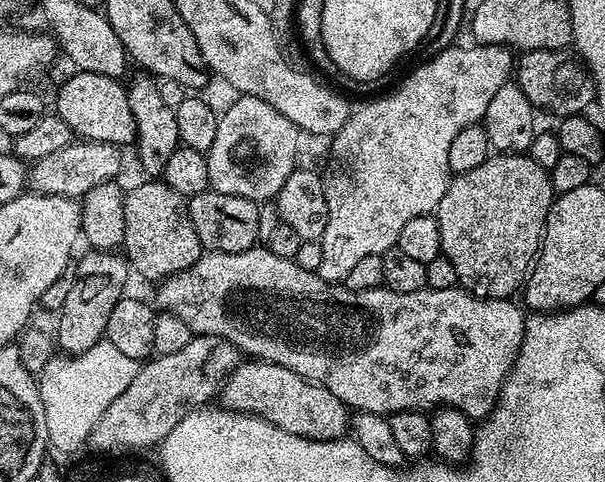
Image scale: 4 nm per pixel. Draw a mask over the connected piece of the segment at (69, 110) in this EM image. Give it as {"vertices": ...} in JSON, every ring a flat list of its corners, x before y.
{"vertices":[[76,71,59,88,53,100,54,115,60,116,76,137,96,144,130,145,135,138,135,119,129,110,127,89,116,77]]}

